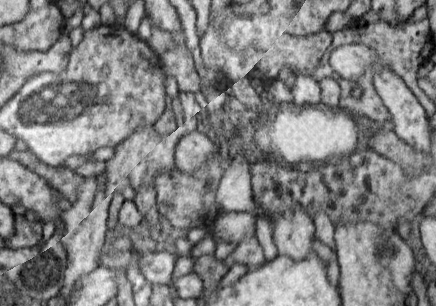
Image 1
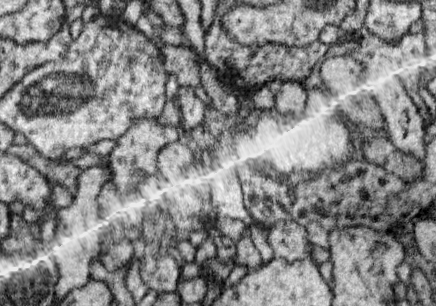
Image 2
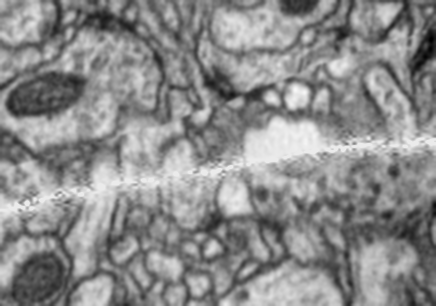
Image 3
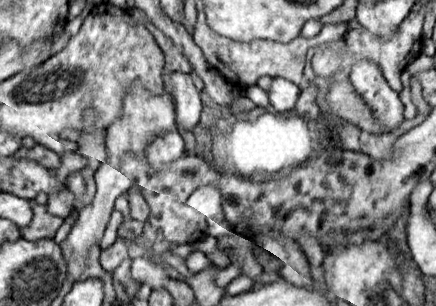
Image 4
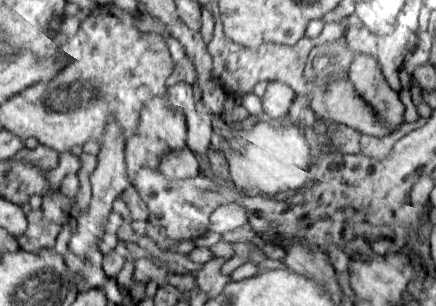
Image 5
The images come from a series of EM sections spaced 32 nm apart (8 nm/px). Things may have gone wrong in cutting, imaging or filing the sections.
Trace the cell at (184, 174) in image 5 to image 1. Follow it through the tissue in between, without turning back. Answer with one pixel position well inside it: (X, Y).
(192, 150)

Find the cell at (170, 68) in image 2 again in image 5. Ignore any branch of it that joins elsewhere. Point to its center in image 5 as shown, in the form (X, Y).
(186, 73)

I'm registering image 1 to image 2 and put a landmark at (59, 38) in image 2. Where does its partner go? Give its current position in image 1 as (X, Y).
(58, 48)

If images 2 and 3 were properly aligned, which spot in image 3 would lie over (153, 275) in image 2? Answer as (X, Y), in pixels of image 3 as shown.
(159, 268)

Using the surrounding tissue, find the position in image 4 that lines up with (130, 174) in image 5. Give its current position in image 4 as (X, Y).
(112, 159)

